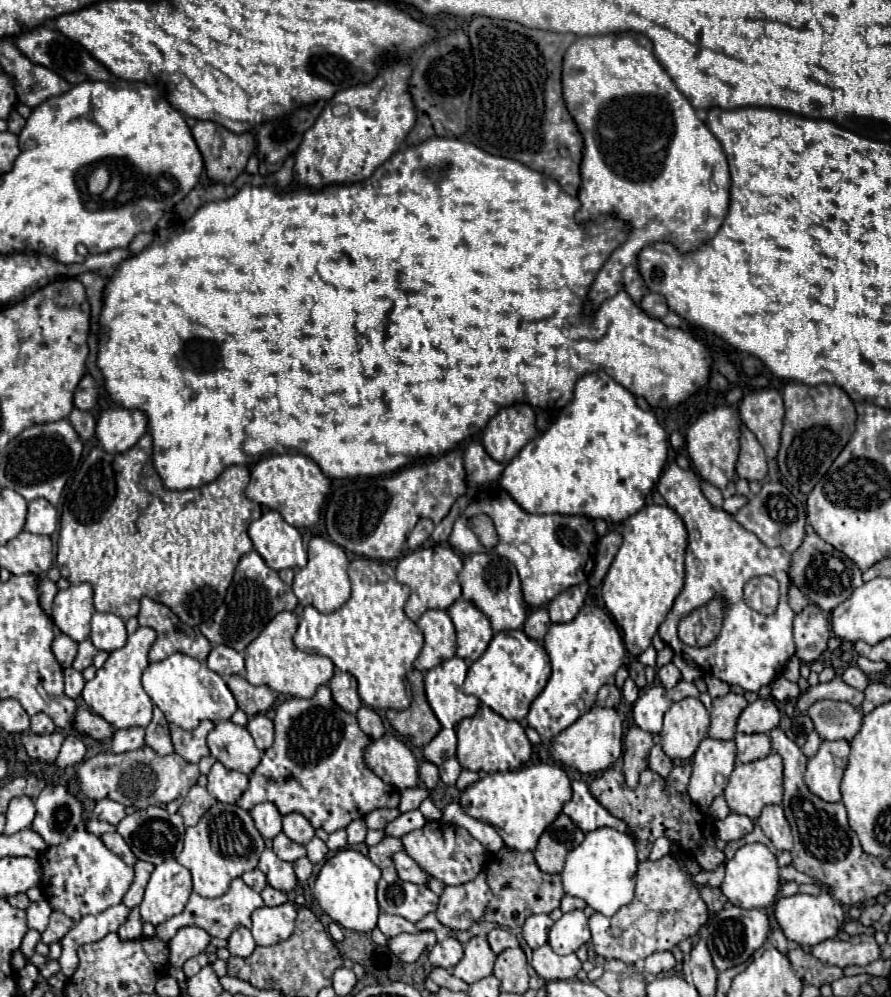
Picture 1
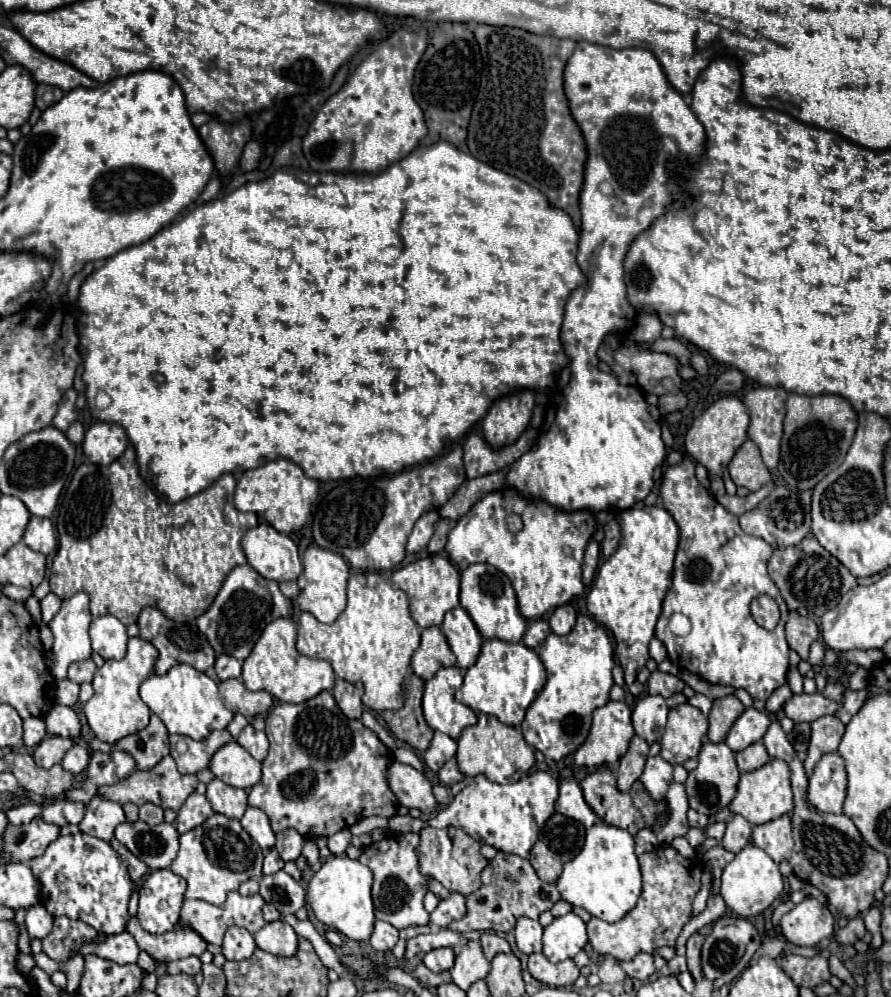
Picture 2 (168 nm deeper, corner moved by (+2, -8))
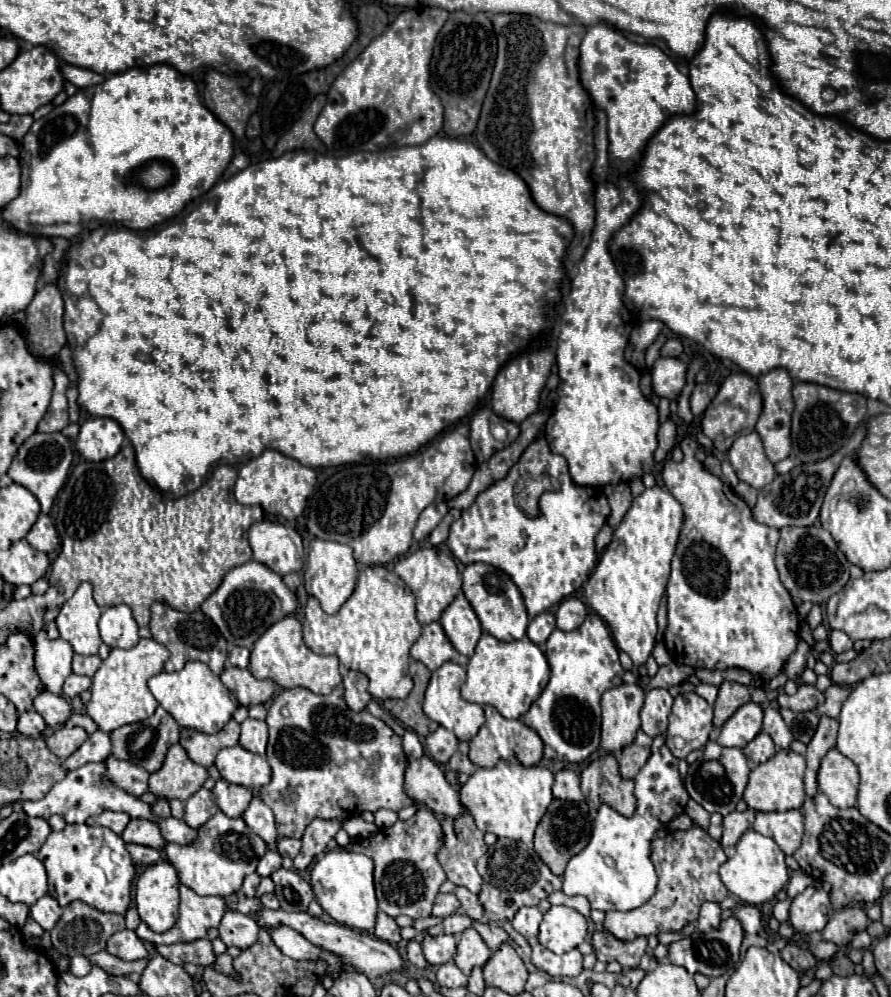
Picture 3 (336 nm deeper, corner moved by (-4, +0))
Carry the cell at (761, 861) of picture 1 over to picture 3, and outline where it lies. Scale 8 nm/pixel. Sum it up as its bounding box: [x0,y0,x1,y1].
[719,830,789,906]

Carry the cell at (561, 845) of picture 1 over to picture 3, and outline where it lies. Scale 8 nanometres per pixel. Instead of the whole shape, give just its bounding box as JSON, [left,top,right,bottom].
[535,800,591,876]

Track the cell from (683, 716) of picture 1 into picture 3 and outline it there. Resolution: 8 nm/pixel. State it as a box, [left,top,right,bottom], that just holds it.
[667,692,713,758]

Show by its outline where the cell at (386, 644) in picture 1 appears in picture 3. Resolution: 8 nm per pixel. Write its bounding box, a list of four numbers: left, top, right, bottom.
[302,566,421,700]

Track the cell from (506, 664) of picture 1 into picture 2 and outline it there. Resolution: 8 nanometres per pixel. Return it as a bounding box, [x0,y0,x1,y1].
[461,640,547,728]

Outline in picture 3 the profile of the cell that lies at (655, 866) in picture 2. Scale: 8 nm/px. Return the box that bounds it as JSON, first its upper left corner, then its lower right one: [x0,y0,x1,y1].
[603,826,729,942]

